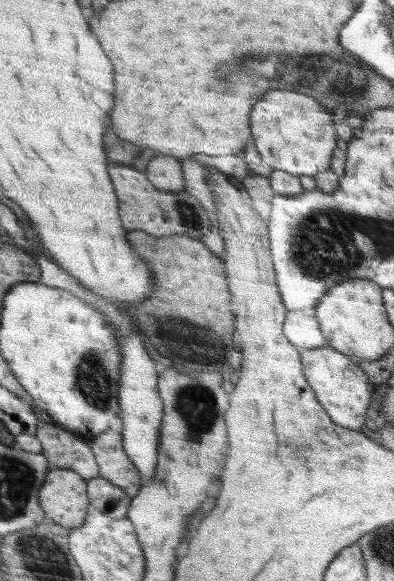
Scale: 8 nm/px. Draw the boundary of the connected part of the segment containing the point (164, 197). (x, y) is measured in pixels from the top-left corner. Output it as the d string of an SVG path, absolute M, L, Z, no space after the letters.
M113 164L110 171L121 199L120 212L127 230L143 230L157 237L188 234L193 239L199 239L211 230L209 213L189 191L173 192L160 189L151 182L147 173L139 172L132 165Z

